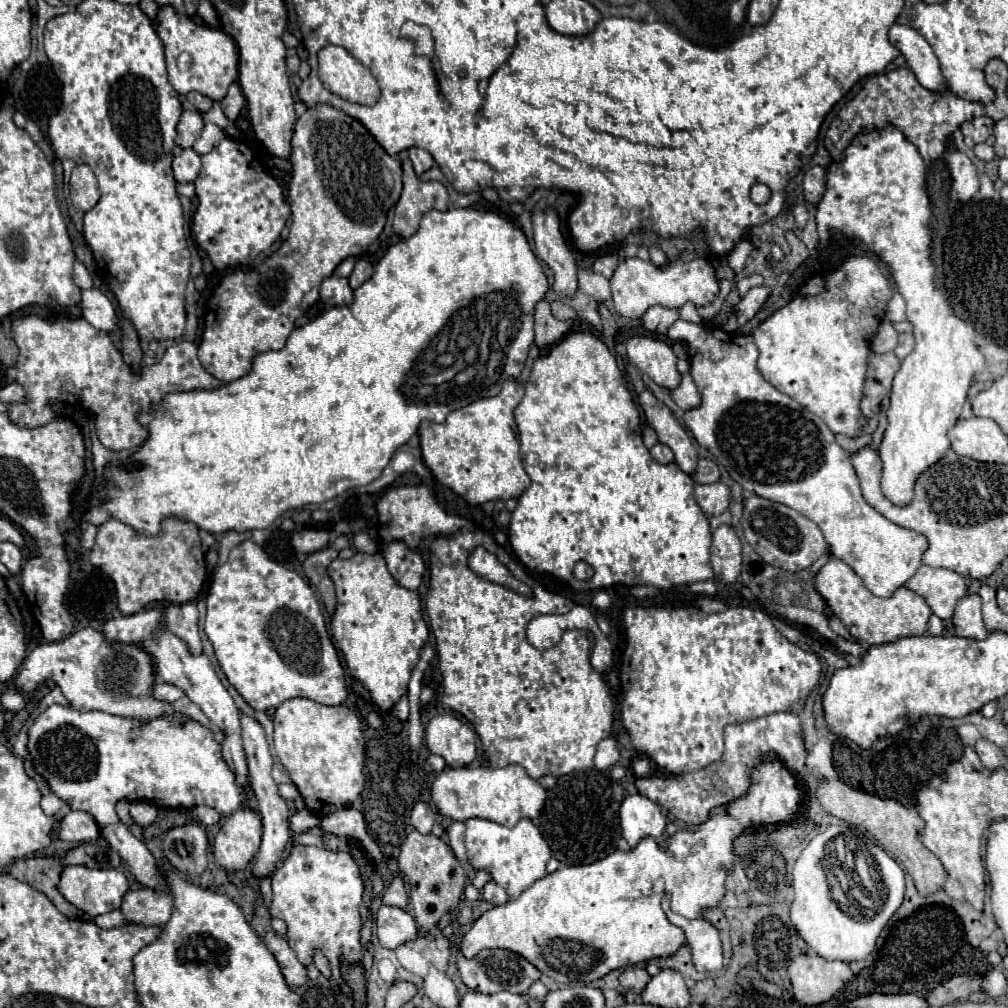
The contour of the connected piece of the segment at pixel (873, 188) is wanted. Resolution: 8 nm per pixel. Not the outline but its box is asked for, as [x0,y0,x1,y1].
[816,125,986,507]

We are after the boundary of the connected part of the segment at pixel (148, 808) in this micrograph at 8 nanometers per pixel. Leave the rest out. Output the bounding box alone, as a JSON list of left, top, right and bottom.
[130,801,158,829]

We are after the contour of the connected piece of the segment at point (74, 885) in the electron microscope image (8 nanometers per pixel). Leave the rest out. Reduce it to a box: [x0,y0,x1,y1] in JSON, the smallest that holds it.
[58,865,130,917]

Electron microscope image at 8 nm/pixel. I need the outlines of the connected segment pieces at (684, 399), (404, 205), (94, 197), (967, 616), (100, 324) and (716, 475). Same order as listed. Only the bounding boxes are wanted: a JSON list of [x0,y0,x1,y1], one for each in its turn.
[[670,373,702,411],[394,159,448,237],[70,165,98,211],[952,595,988,639],[78,289,118,333],[692,459,720,483]]

